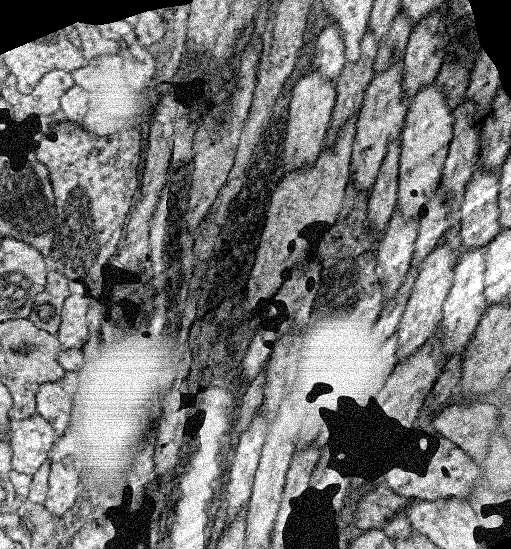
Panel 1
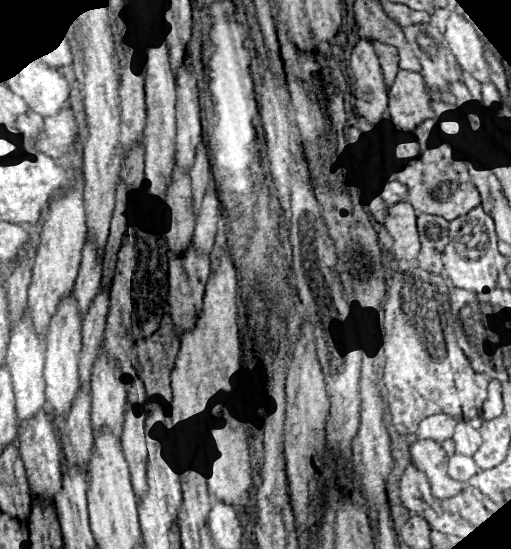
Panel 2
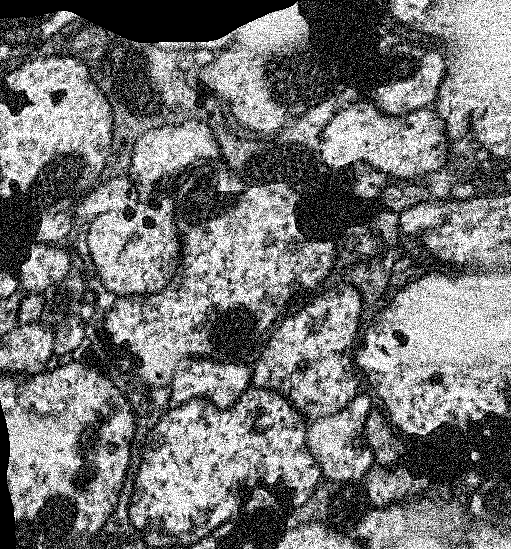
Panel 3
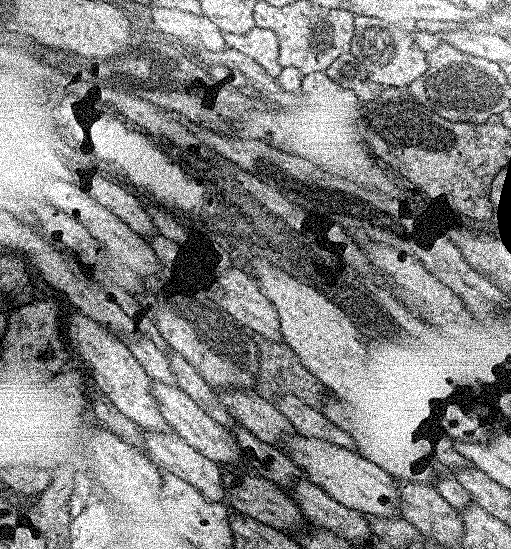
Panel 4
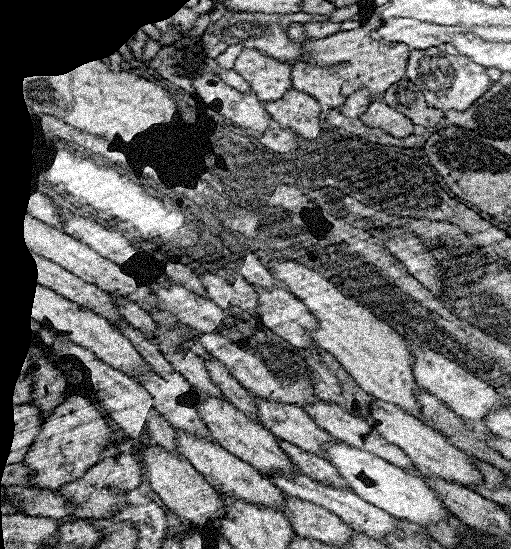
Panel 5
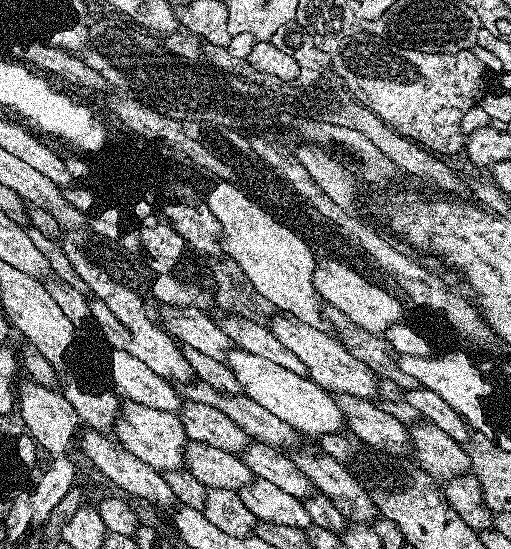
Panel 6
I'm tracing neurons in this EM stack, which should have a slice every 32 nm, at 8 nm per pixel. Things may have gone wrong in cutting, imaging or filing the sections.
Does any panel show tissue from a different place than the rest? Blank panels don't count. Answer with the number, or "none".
3

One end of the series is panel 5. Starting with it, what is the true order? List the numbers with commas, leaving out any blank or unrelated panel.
5, 6, 1, 2, 4

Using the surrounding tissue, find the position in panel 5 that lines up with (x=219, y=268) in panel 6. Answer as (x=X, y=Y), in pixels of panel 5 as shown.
(x=322, y=367)

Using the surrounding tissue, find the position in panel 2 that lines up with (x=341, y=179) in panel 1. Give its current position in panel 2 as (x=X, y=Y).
(x=177, y=403)

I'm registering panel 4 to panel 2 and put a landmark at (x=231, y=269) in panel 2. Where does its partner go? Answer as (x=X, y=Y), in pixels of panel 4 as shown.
(x=253, y=253)

